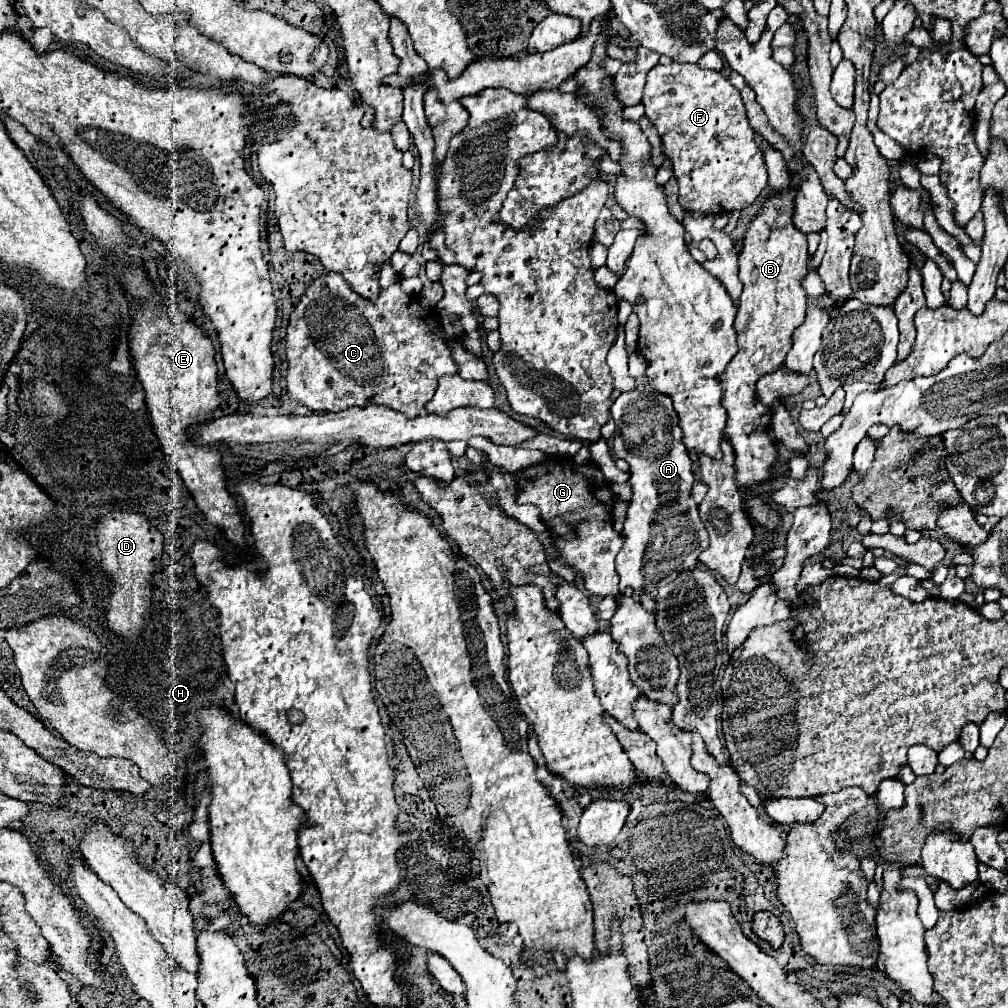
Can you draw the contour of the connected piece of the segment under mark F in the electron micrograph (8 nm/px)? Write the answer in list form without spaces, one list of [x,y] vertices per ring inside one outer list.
[[[656,65],[646,77],[642,105],[646,107],[646,117],[656,127],[662,139],[664,155],[672,163],[672,171],[680,187],[678,201],[686,211],[714,215],[734,209],[744,211],[760,197],[762,189],[768,183],[764,151],[754,141],[754,131],[748,125],[740,91],[728,79],[724,79],[722,73],[700,69],[698,65]]]

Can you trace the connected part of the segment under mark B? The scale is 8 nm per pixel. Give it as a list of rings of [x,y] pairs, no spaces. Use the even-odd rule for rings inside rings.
[[[788,187],[788,193],[776,193],[770,195],[764,205],[760,207],[756,219],[748,225],[742,241],[742,253],[740,253],[740,281],[744,285],[740,305],[738,305],[738,315],[734,321],[734,331],[738,335],[738,353],[734,359],[728,363],[724,373],[718,377],[722,383],[722,407],[728,413],[724,437],[732,443],[736,451],[736,485],[740,491],[752,489],[754,485],[766,483],[772,479],[772,465],[776,461],[776,439],[770,435],[770,419],[772,419],[772,407],[766,407],[762,403],[756,403],[756,383],[760,377],[776,371],[784,359],[786,353],[792,347],[792,333],[802,325],[806,305],[808,305],[808,295],[802,287],[802,279],[808,273],[808,243],[806,235],[798,229],[794,229],[792,223],[794,215],[794,187]]]

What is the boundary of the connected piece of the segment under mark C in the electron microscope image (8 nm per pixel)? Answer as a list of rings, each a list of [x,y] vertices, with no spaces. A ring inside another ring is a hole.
[[[390,259],[386,261],[386,265],[382,265],[380,269],[380,295],[378,301],[366,301],[364,297],[358,297],[358,293],[354,293],[350,289],[350,285],[346,285],[344,277],[338,277],[338,273],[324,273],[320,277],[316,277],[312,281],[312,285],[306,289],[306,293],[300,297],[300,303],[296,305],[296,309],[290,315],[290,323],[288,323],[288,333],[286,333],[286,357],[288,357],[288,397],[294,405],[308,405],[312,411],[326,411],[326,413],[334,413],[334,411],[344,411],[348,407],[366,407],[366,405],[386,405],[390,409],[396,409],[408,417],[416,417],[420,415],[420,411],[424,409],[424,405],[432,399],[432,395],[436,393],[438,387],[438,379],[442,375],[458,375],[460,367],[458,363],[452,359],[452,353],[448,349],[448,343],[444,341],[442,333],[440,333],[440,315],[436,309],[430,307],[422,307],[416,295],[408,295],[400,289],[398,285],[398,273],[392,269]]]

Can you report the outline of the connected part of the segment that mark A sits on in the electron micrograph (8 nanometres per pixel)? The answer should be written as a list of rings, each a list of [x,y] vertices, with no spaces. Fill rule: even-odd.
[[[628,391],[622,393],[612,405],[612,417],[618,425],[614,435],[614,455],[624,459],[630,465],[630,485],[632,497],[628,501],[626,521],[624,521],[624,545],[616,557],[616,573],[620,575],[620,589],[632,589],[634,601],[640,601],[640,591],[650,591],[652,587],[664,585],[666,581],[674,581],[678,573],[696,569],[698,555],[708,547],[708,533],[698,517],[698,505],[692,501],[692,459],[682,445],[682,429],[678,427],[678,415],[674,413],[670,397],[656,391]],[[664,499],[676,499],[672,505],[664,505]]]

